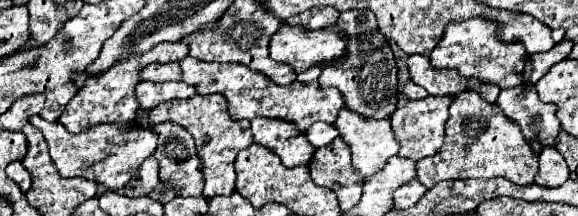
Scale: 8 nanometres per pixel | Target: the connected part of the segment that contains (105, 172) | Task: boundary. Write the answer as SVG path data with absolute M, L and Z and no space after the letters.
M33 116L31 124L43 132L49 144L49 154L63 178L81 176L87 180L95 180L111 190L125 188L131 176L135 176L135 168L139 168L139 164L143 164L147 156L153 156L157 148L157 134L151 128L143 128L135 122L125 124L123 128L115 128L115 124L99 124L79 134L67 132L61 122L45 122L39 116Z

